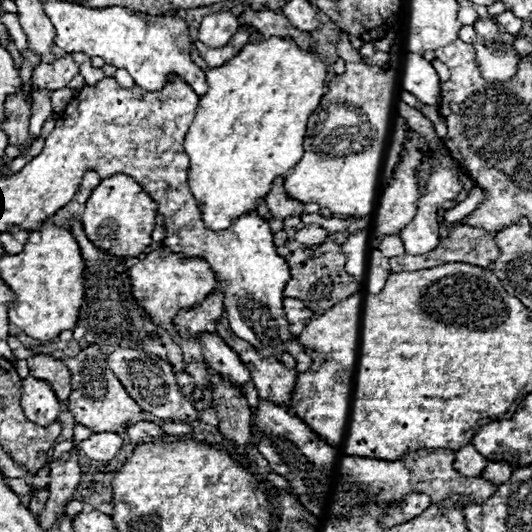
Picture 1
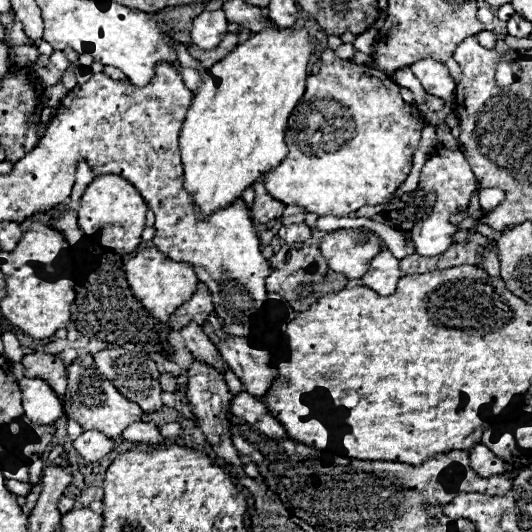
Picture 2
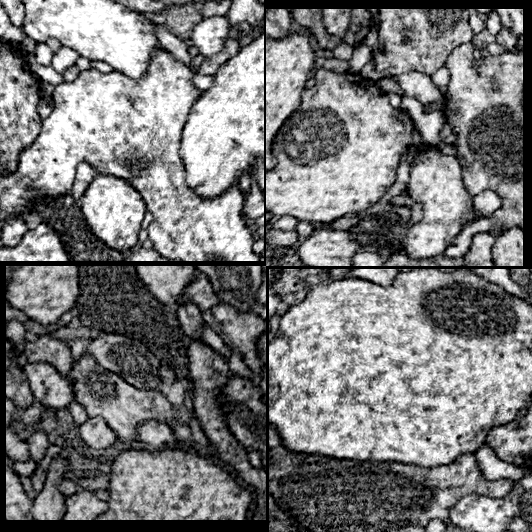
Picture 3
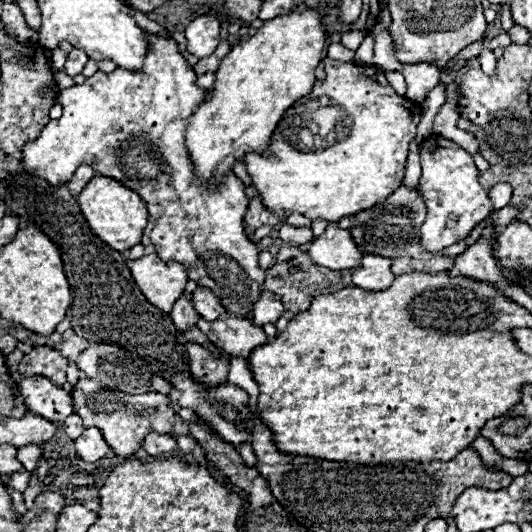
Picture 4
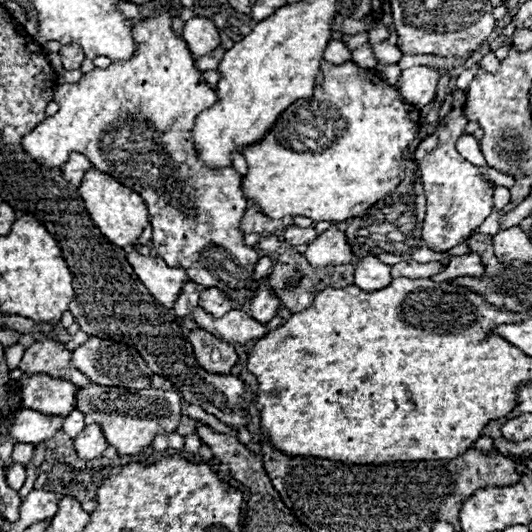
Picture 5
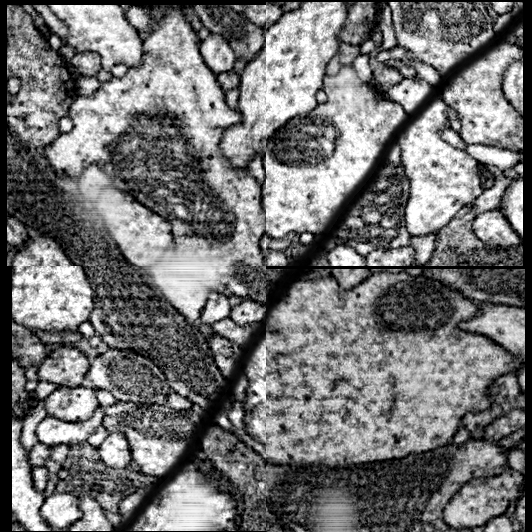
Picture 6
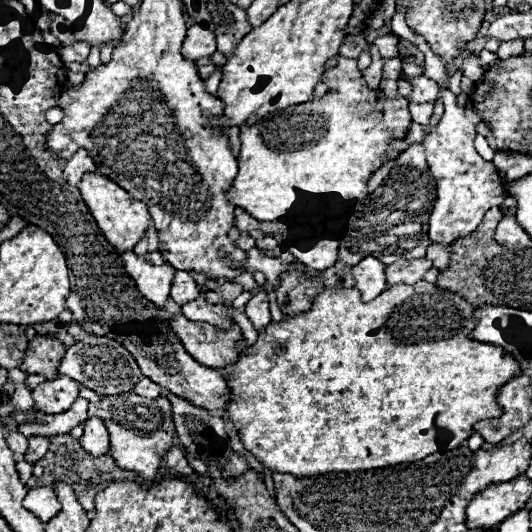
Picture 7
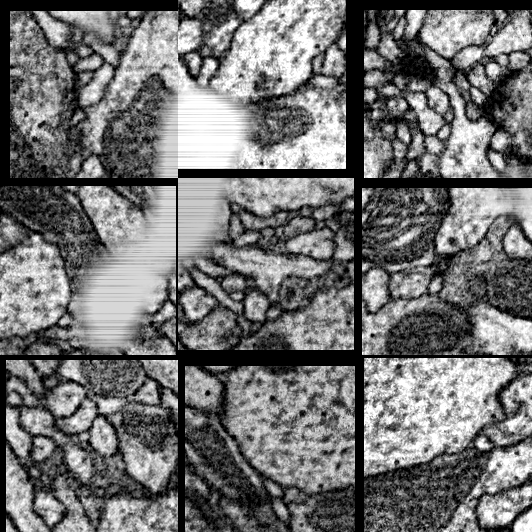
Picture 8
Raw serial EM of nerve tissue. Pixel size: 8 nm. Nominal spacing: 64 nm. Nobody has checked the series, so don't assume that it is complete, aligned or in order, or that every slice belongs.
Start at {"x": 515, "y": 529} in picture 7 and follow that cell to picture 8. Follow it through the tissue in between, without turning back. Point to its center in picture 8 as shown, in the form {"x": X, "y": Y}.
{"x": 526, "y": 531}

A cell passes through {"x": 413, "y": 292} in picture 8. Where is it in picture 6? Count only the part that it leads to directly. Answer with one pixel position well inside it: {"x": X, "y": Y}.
{"x": 385, "y": 259}

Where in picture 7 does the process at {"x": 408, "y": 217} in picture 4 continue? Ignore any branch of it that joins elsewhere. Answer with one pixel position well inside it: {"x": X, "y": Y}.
{"x": 376, "y": 230}

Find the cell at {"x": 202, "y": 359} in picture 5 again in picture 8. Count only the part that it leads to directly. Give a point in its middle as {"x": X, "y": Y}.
{"x": 215, "y": 339}

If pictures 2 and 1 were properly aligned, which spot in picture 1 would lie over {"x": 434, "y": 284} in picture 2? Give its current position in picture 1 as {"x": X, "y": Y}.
{"x": 423, "y": 282}

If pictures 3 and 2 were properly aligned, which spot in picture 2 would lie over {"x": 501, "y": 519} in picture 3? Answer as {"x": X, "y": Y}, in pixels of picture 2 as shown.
{"x": 499, "y": 515}

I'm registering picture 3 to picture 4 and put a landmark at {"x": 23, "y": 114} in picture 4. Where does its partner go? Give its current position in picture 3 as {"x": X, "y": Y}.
{"x": 15, "y": 111}

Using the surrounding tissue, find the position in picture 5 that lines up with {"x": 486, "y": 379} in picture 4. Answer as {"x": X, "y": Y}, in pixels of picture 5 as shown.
{"x": 486, "y": 378}

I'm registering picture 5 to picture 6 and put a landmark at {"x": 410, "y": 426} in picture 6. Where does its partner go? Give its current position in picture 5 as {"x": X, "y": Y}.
{"x": 427, "y": 429}

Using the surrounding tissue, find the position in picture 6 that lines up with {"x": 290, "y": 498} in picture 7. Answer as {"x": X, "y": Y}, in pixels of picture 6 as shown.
{"x": 275, "y": 494}

